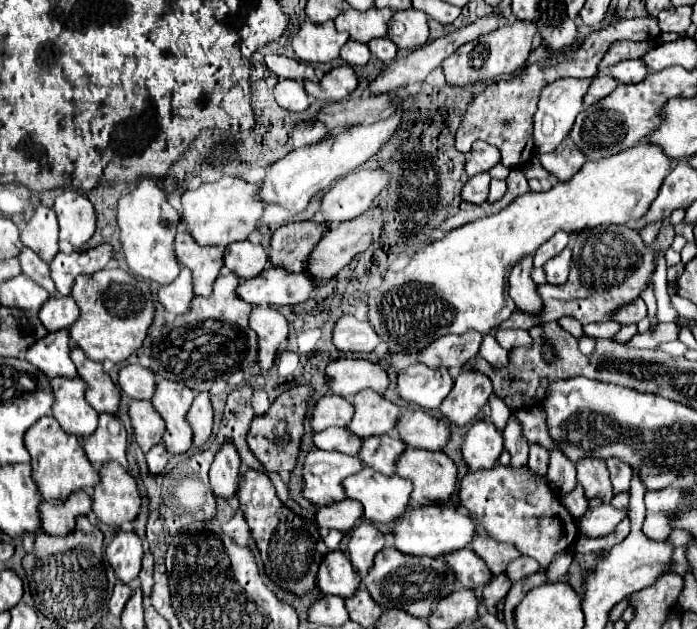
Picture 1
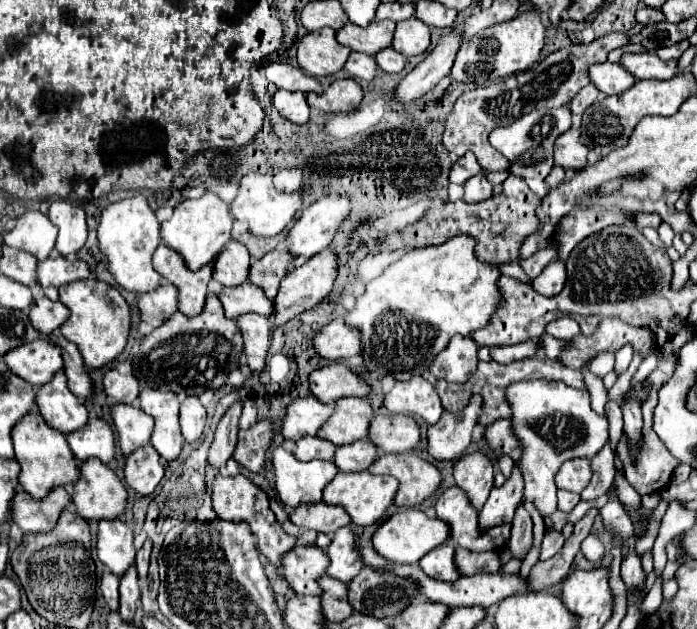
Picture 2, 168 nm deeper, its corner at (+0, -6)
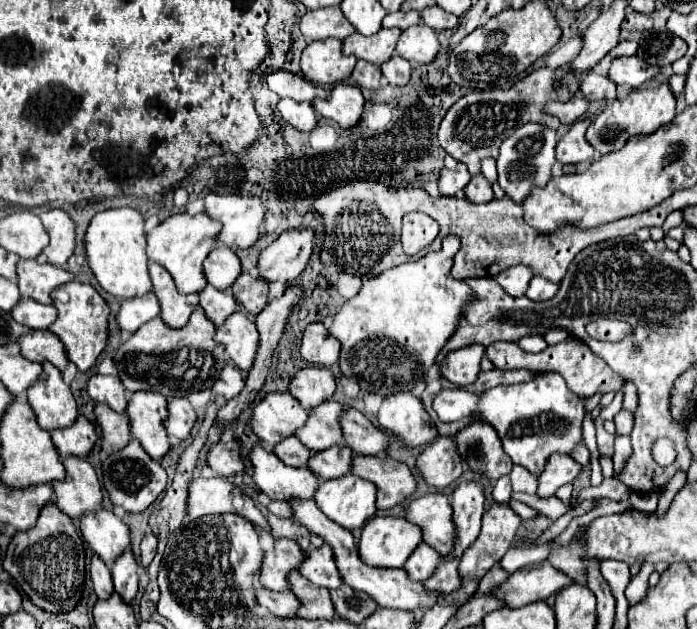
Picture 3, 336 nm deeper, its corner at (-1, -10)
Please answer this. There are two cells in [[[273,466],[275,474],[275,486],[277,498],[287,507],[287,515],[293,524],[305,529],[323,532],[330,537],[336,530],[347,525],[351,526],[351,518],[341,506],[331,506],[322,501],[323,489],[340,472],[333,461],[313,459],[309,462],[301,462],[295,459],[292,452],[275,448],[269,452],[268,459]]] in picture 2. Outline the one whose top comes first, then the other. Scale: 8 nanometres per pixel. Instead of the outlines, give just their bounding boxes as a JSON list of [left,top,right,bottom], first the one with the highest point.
[[267,447,340,509],[286,501,351,537]]

